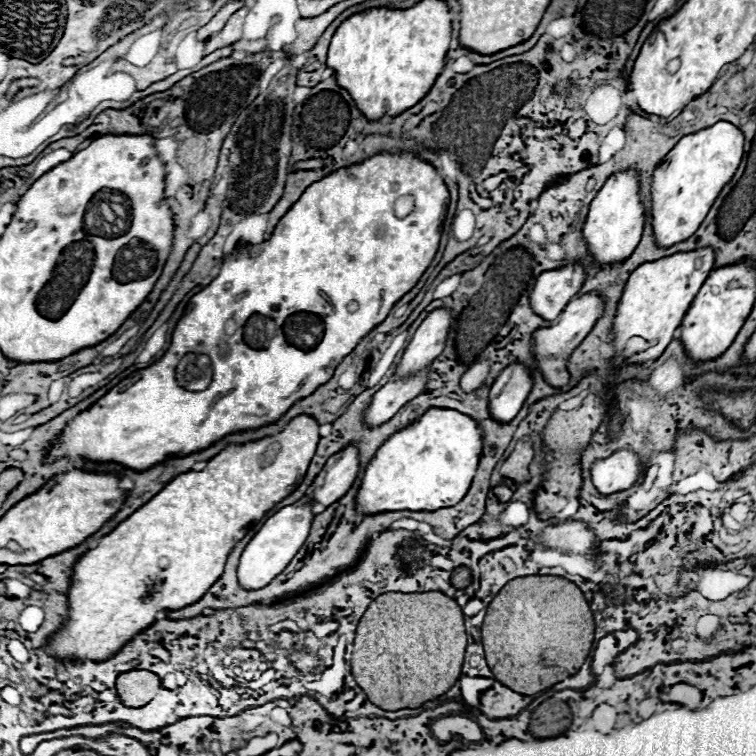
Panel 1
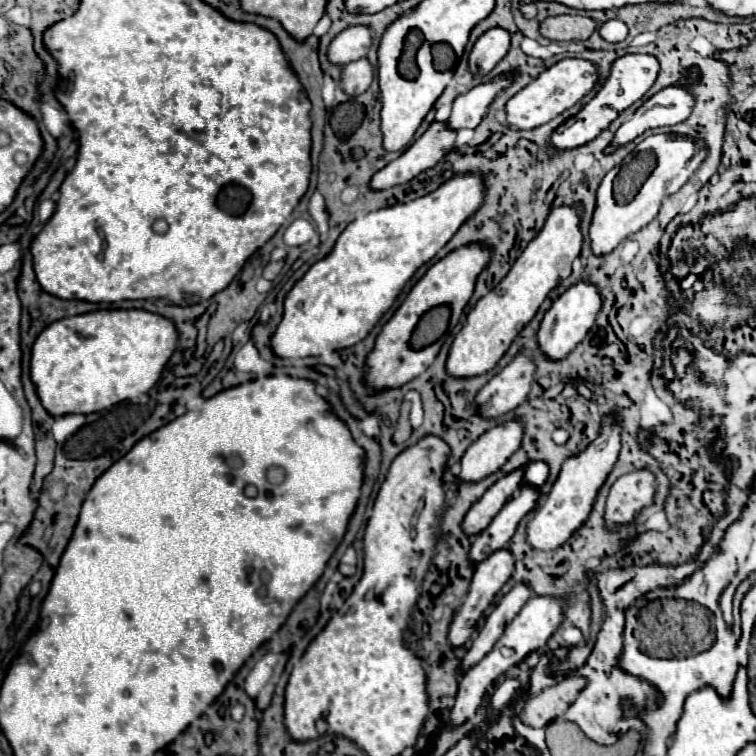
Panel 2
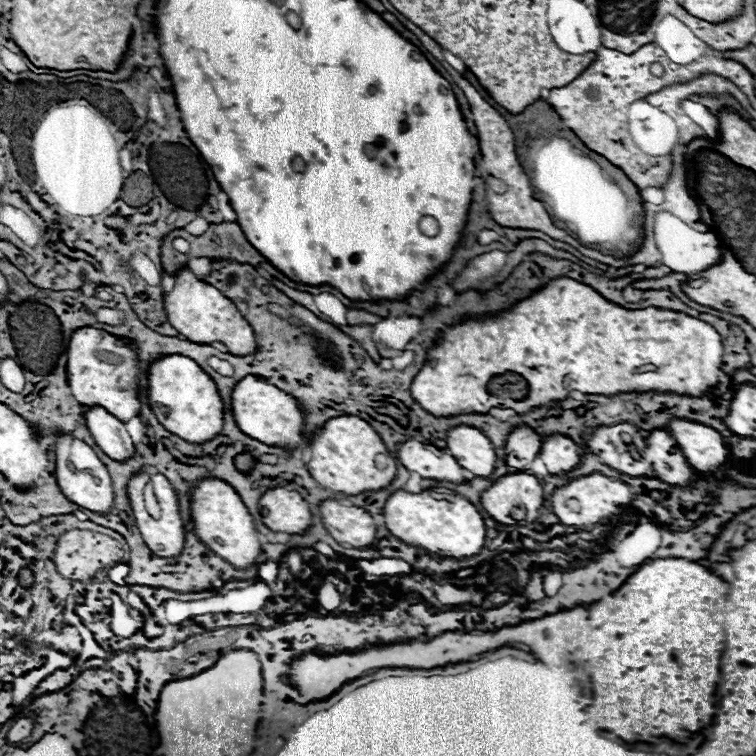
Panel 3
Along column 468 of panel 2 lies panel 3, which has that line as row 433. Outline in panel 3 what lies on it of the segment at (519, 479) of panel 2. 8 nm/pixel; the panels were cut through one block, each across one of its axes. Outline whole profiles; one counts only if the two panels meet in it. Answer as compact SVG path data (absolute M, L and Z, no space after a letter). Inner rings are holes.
M514 426L504 444L504 462L508 468L528 470L532 460L538 456L540 436L530 426Z

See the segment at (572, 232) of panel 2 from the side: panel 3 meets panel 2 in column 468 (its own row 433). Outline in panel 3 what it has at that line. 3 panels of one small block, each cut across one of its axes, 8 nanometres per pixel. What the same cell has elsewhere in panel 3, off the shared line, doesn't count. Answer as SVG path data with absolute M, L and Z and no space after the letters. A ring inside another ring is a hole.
M358 416L330 418L322 428L312 432L308 472L328 490L344 494L360 494L364 490L380 490L396 476L394 456L384 446L376 430Z

